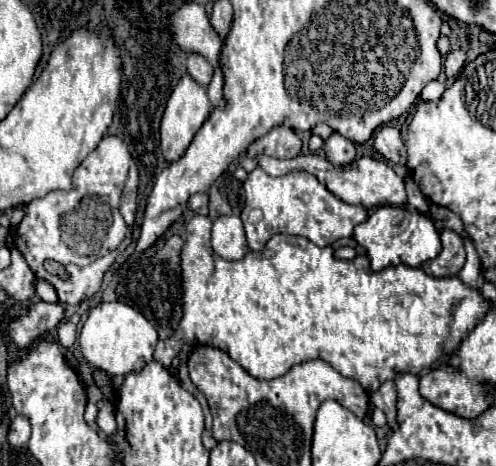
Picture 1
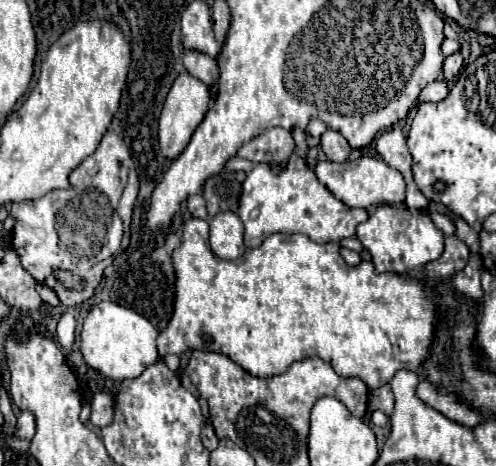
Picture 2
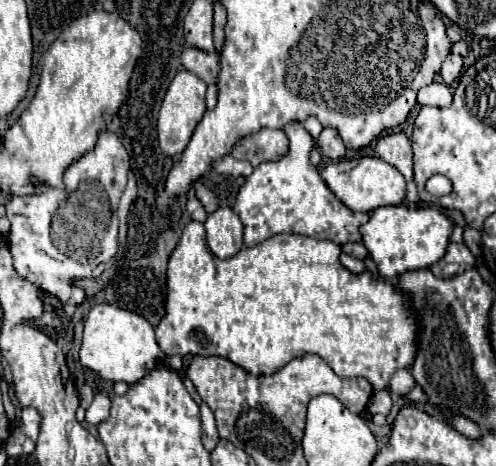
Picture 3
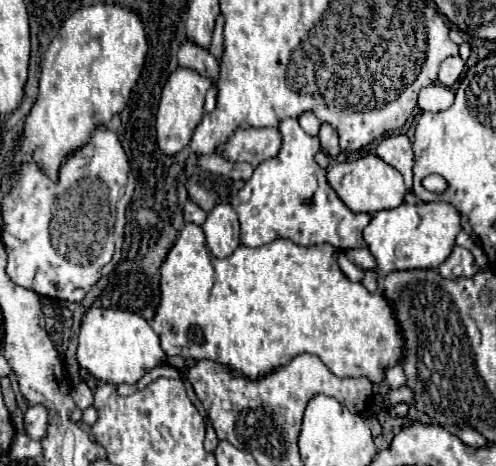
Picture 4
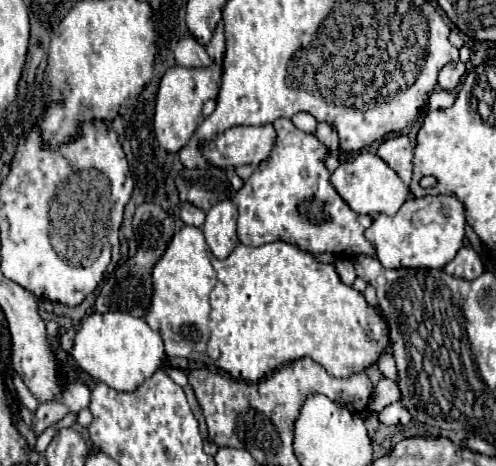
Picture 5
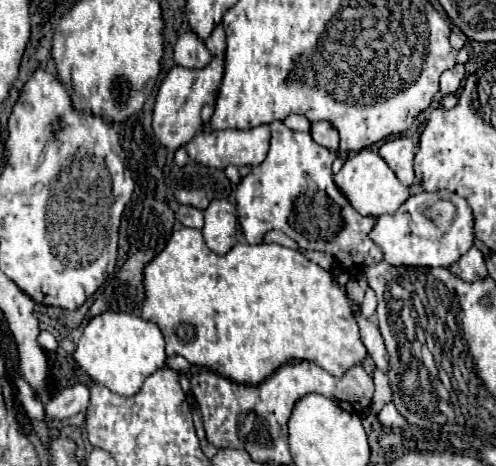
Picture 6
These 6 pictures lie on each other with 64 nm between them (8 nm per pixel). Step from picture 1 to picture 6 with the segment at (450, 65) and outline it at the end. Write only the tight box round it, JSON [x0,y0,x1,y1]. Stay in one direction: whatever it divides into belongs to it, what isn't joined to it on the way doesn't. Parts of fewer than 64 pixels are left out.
[440,64,464,94]

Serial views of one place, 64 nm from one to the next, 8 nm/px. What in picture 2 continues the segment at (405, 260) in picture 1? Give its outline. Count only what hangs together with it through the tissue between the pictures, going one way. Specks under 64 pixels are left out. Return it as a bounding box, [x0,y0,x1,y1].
[356,206,444,276]

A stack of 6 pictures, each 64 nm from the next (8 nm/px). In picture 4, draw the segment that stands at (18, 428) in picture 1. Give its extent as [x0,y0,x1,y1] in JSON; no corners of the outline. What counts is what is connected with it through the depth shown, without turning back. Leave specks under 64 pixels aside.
[24,404,50,440]

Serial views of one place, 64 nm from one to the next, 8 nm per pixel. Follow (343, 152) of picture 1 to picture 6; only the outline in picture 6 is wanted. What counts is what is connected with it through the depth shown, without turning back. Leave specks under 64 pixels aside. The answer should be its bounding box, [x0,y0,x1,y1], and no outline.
[310,120,338,150]

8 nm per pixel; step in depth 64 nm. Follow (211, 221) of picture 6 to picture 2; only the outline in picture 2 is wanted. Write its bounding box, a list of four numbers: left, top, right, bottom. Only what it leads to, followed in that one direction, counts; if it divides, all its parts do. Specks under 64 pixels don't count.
[208,210,244,260]

